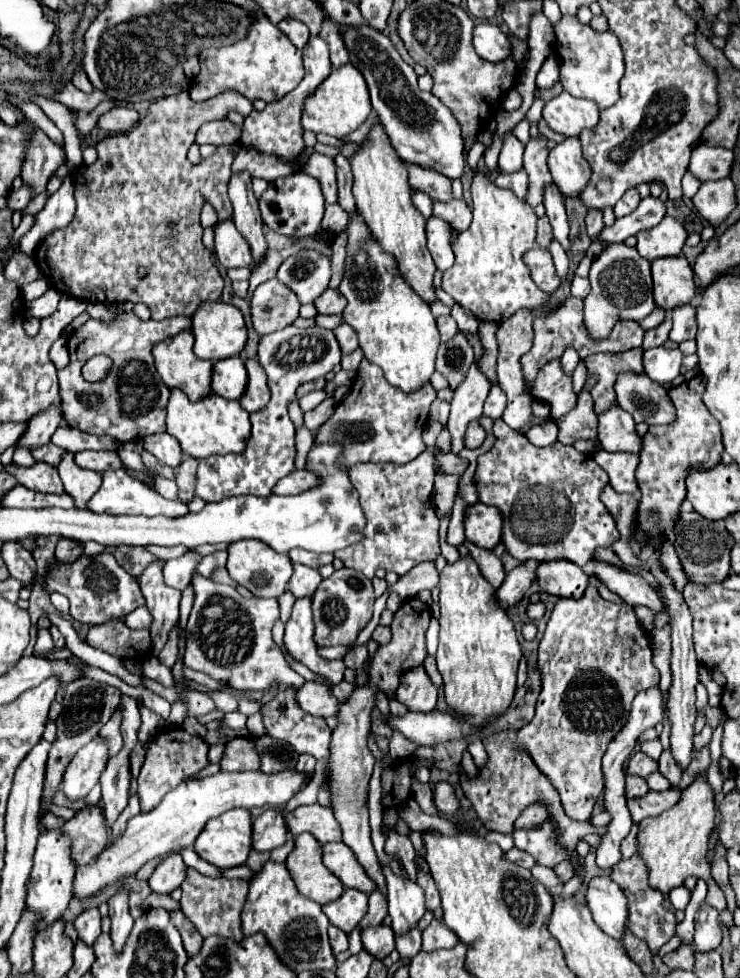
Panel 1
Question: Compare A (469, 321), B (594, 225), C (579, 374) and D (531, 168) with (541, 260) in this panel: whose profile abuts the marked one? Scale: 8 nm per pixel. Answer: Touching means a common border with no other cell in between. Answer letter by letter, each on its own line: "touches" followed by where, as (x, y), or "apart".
A: apart
B: apart
C: apart
D: apart

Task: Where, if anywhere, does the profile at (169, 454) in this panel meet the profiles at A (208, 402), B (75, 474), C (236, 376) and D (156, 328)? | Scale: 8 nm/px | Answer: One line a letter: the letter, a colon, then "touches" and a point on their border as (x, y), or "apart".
A: touches (177, 440)
B: apart
C: apart
D: touches (152, 434)

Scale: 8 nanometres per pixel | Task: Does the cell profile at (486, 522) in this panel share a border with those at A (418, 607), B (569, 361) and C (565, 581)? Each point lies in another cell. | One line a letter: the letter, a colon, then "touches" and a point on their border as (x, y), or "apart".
A: apart
B: apart
C: apart

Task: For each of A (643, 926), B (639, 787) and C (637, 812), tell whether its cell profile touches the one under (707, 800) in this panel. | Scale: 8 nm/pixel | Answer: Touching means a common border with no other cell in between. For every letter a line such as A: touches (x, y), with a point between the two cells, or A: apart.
A: touches (647, 876)
B: apart
C: touches (664, 810)

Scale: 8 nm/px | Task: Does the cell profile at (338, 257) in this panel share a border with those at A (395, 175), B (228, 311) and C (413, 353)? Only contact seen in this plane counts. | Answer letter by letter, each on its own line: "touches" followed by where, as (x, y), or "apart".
A: apart
B: apart
C: touches (346, 258)

